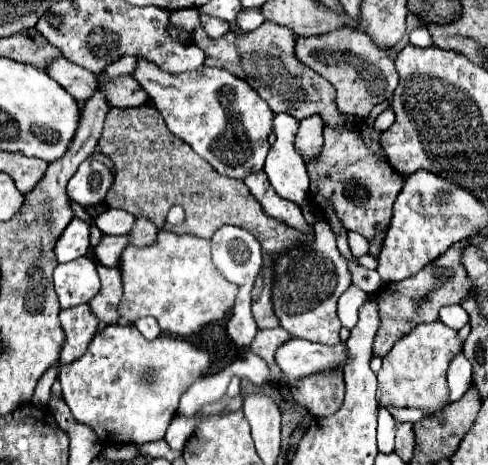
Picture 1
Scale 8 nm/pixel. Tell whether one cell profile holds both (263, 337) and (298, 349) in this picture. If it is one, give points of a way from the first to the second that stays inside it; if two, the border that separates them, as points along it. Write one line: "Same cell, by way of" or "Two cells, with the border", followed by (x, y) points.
Two cells, with the border (284, 377), (284, 372), (280, 371), (280, 368), (276, 365), (274, 353), (283, 342), (290, 340), (292, 337)

